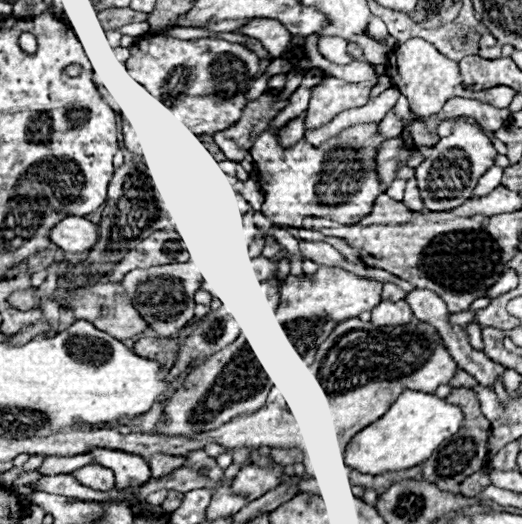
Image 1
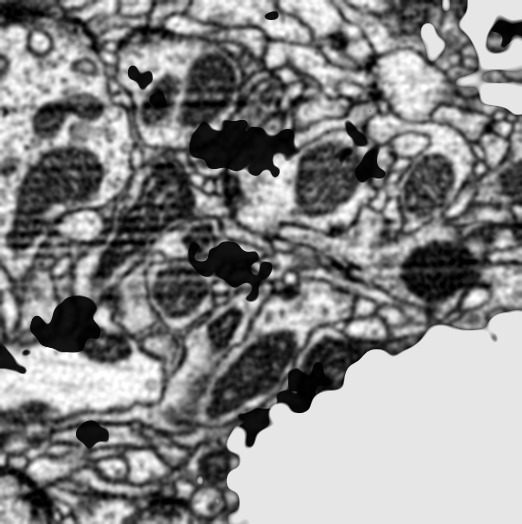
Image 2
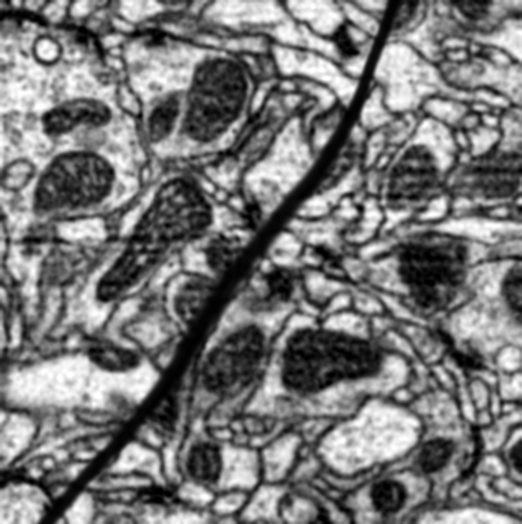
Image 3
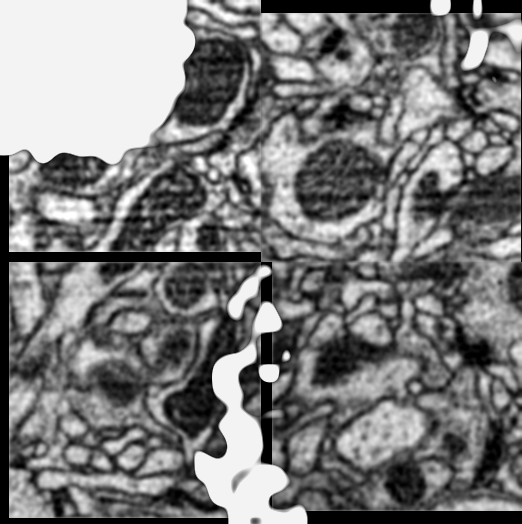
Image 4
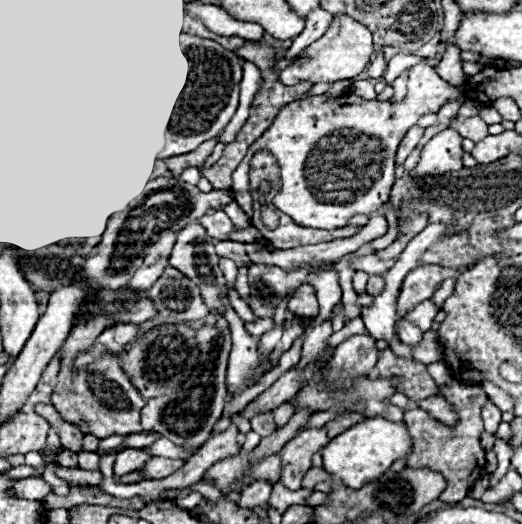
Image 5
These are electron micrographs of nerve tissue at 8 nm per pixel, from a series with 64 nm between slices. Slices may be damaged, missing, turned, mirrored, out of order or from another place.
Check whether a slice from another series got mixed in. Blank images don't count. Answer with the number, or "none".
none

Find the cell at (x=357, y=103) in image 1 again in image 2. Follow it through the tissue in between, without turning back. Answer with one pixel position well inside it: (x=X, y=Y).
(x=308, y=113)

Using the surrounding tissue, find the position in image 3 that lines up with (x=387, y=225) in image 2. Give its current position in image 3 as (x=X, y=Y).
(x=369, y=214)

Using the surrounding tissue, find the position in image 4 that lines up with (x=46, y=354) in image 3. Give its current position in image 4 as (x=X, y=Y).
(x=45, y=342)

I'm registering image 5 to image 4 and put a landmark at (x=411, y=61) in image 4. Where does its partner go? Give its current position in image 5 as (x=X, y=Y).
(x=412, y=49)

